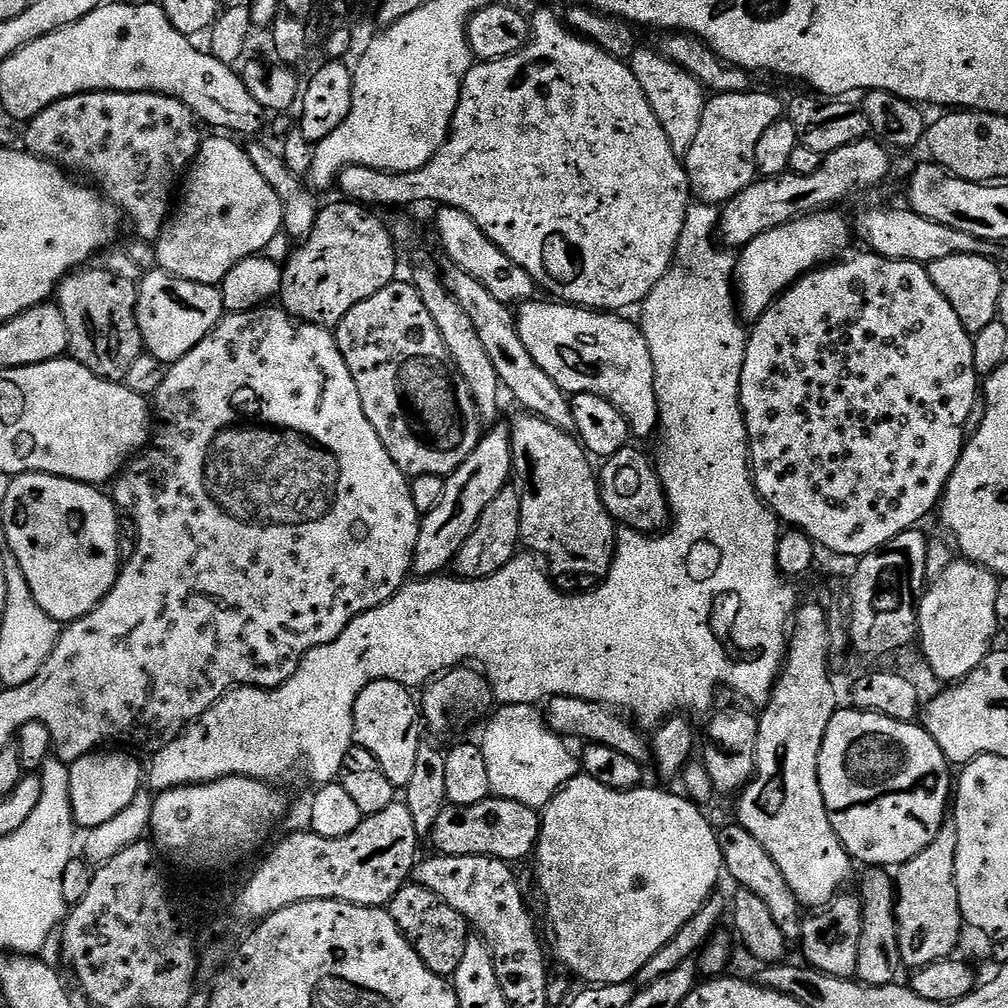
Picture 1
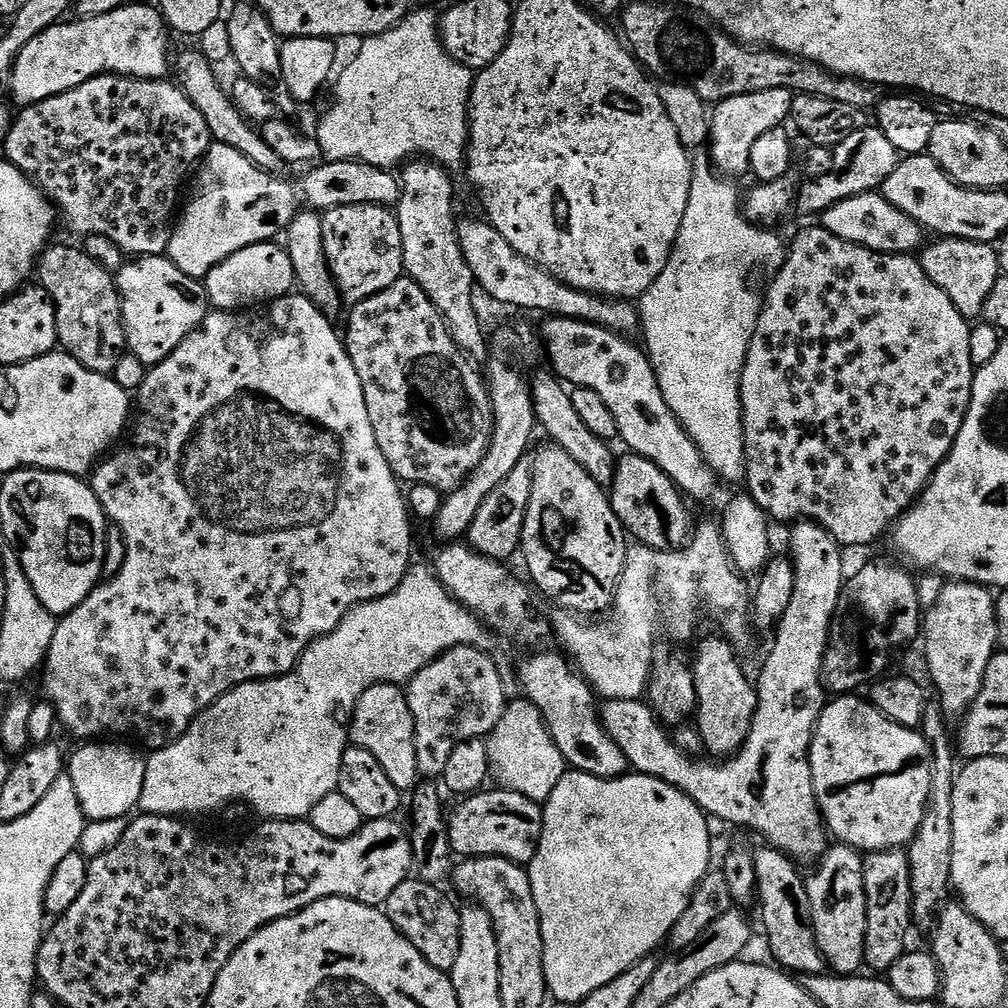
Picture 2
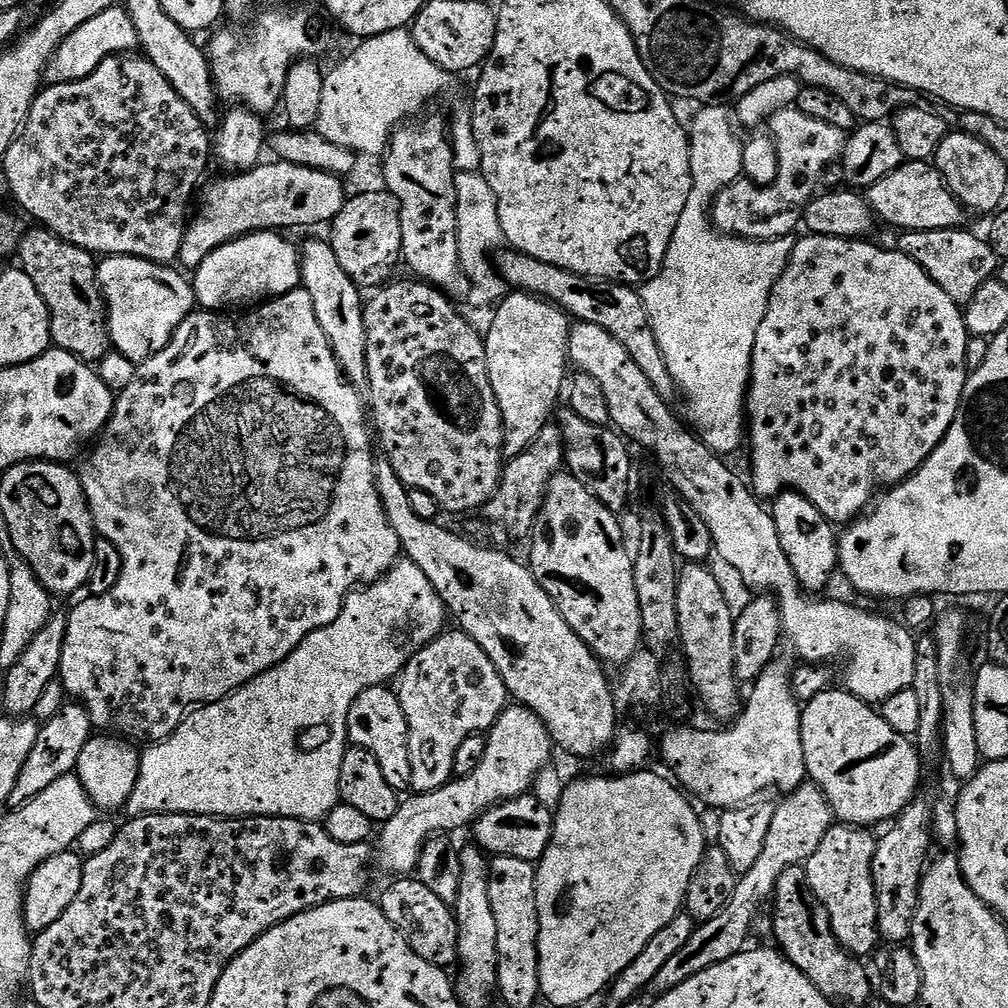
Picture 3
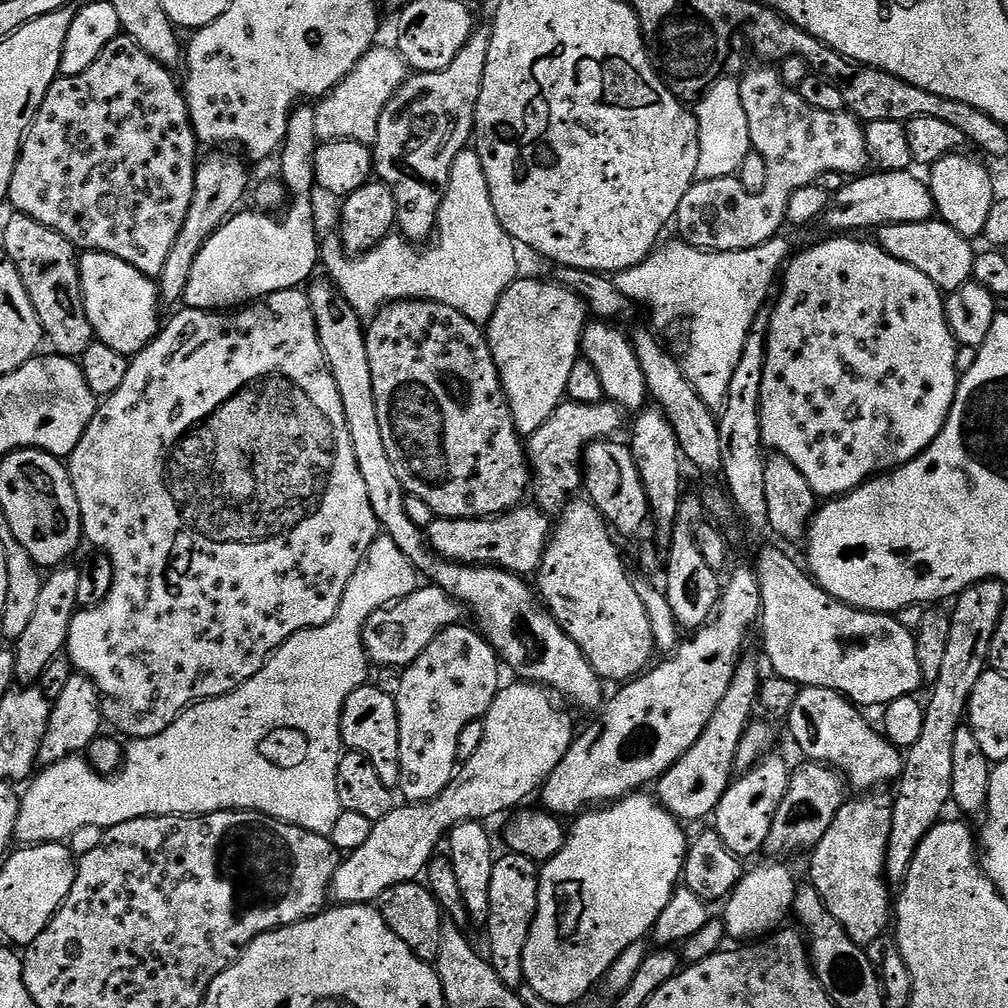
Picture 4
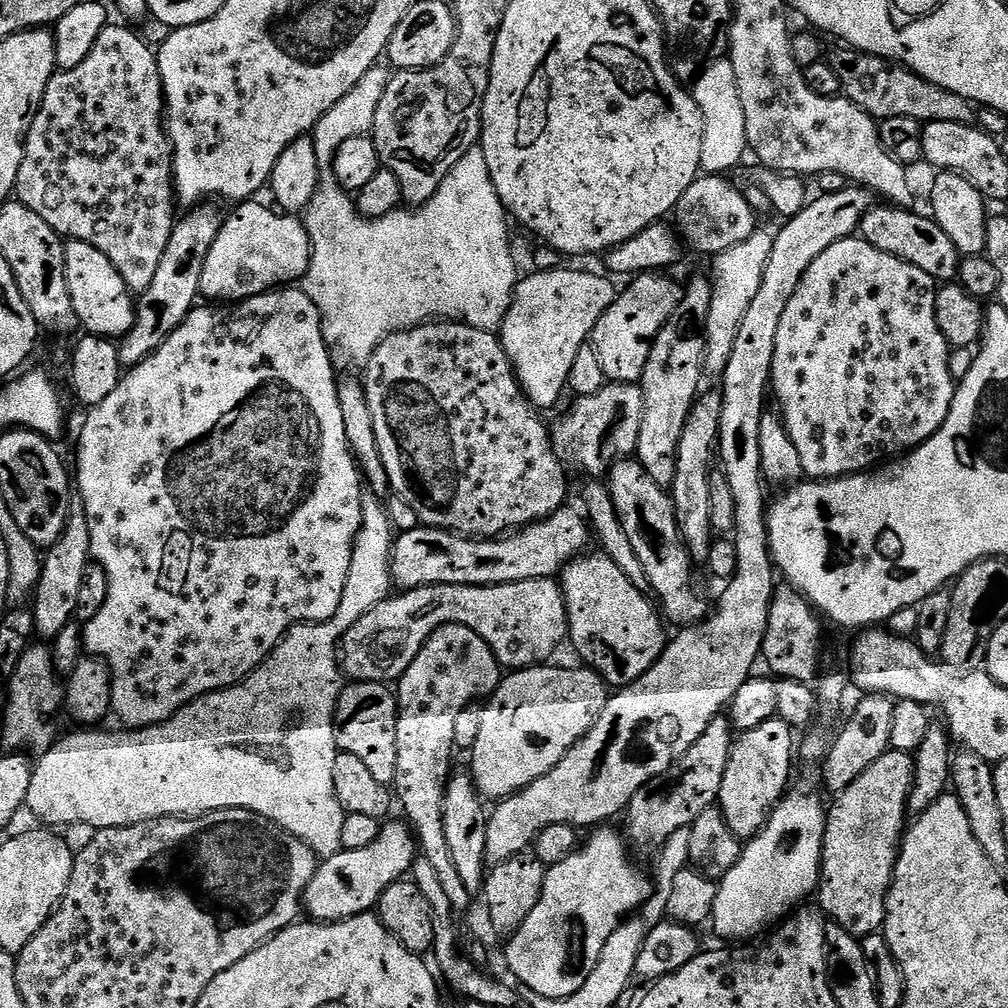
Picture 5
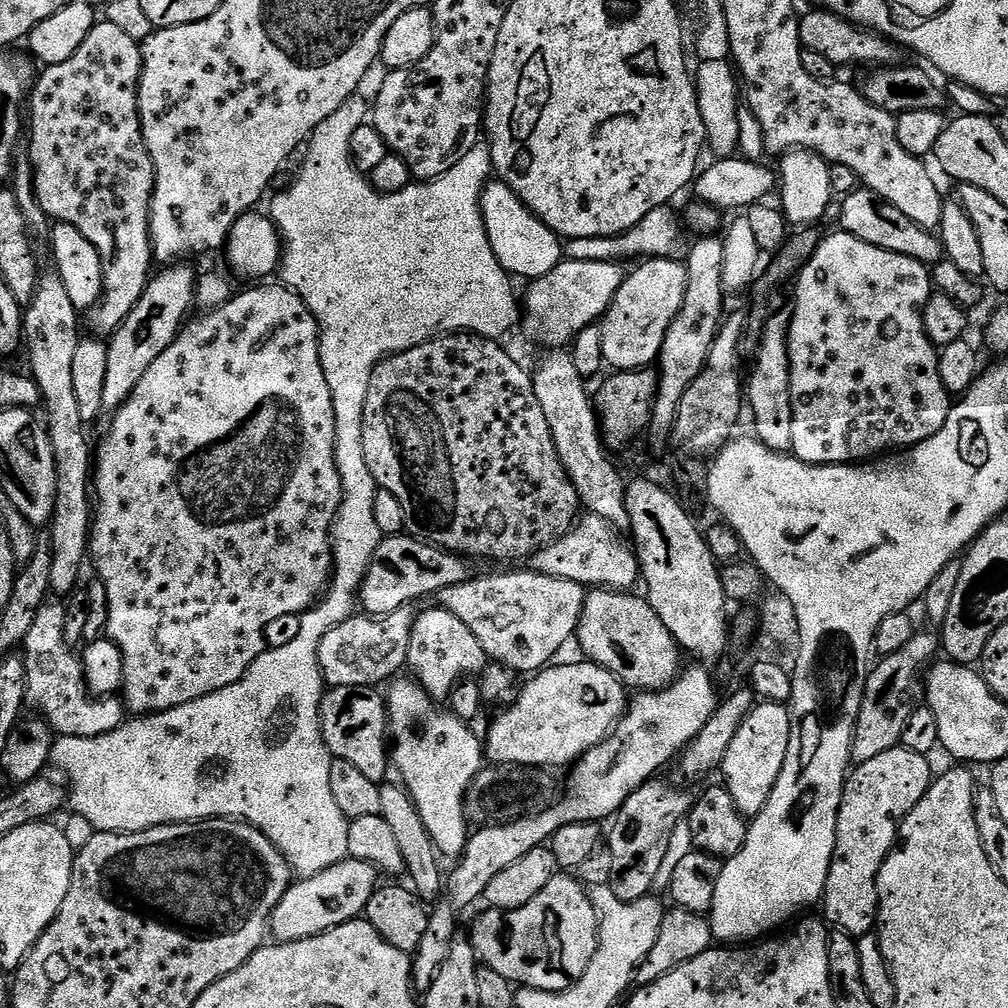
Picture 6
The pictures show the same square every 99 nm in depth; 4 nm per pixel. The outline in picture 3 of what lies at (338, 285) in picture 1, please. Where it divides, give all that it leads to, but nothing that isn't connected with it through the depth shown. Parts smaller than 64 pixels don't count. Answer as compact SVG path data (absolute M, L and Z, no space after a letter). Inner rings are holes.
M379 191L349 195L330 225L330 243L334 254L338 254L338 262L342 262L342 270L346 270L352 281L364 290L376 290L389 283L396 263L399 265L402 260L400 207L392 192Z

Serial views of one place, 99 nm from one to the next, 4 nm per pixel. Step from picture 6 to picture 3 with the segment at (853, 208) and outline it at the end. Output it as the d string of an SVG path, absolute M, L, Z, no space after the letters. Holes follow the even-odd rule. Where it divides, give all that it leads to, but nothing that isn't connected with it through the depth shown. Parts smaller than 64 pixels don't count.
M963 227L917 232L901 231L898 244L899 251L905 252L910 259L918 262L918 266L926 270L928 277L938 282L938 286L942 286L942 290L950 294L952 301L961 306L968 304L970 298L974 298L982 282L993 279L998 272L998 259L989 241L983 235L975 236L972 232L964 231Z

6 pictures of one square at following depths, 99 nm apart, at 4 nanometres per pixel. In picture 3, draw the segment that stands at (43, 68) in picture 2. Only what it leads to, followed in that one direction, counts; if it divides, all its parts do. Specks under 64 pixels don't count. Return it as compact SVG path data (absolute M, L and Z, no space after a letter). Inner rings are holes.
M117 6L98 14L98 18L90 18L70 38L66 38L58 46L55 56L48 63L44 71L44 78L48 84L65 84L81 80L90 75L106 58L121 54L132 54L140 48L138 30L134 30L134 22L130 18L127 7Z

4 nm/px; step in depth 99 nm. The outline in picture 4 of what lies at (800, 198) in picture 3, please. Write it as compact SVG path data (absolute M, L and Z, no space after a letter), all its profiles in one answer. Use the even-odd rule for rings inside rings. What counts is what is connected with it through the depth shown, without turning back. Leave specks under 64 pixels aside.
M756 66L760 68L752 68L744 77L739 77L740 97L742 98L742 110L746 110L746 122L750 122L750 138L755 152L763 157L768 166L768 181L761 192L751 192L746 190L746 186L742 186L742 182L738 178L724 176L720 180L700 180L693 184L690 190L686 190L686 198L682 198L682 202L678 206L674 217L675 227L680 227L679 235L687 244L693 244L695 248L705 248L708 252L737 252L738 250L750 250L754 246L762 246L768 240L775 240L781 235L780 227L785 227L788 218L788 208L791 206L791 198L796 192L802 190L806 186L815 184L822 178L822 174L830 174L831 172L841 172L846 178L855 177L857 174L863 173L867 164L870 164L870 153L868 150L868 140L864 137L865 125L857 120L851 112L845 110L842 112L823 112L822 110L814 110L814 106L810 106L810 102L806 102L806 98L800 96L799 91L789 88L784 83L783 75L779 71L776 72L772 66Z

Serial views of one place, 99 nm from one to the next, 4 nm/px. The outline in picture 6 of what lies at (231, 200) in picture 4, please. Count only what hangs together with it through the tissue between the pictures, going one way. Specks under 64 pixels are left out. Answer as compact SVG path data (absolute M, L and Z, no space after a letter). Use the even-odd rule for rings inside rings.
M177 262L161 267L160 273L157 271L149 279L142 298L138 298L138 306L130 310L130 318L126 318L126 322L122 322L122 326L111 333L107 341L106 382L102 389L105 413L115 413L116 409L124 405L126 398L134 394L134 386L142 382L146 370L150 370L151 364L162 355L162 350L174 343L177 334L189 319L188 311L194 308L198 279L198 272L190 265L188 262Z

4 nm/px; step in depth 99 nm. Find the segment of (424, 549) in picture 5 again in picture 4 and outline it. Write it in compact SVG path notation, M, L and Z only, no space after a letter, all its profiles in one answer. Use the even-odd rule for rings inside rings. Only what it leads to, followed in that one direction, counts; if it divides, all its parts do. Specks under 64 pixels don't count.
M517 506L499 516L474 518L437 518L426 529L428 544L437 556L455 564L475 564L482 568L500 568L515 576L528 578L539 573L540 563L552 539L554 524L550 517L537 507Z

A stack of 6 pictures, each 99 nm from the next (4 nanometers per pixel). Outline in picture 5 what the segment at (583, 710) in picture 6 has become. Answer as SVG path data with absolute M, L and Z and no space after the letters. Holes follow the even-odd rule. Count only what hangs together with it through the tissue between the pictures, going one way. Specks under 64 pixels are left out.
M533 666L512 670L501 679L494 695L483 705L482 730L478 740L470 749L472 769L470 775L481 797L499 802L505 796L513 796L522 791L530 782L542 778L583 736L594 726L598 714L606 706L610 692L599 672L587 667L548 668L552 666Z

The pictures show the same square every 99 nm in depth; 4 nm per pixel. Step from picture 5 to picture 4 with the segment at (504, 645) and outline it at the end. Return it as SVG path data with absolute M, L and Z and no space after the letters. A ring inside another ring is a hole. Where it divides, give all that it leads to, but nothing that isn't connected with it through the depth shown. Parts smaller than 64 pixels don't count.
M417 587L416 591L411 592L406 598L397 600L395 604L387 608L380 608L374 614L370 614L370 618L364 623L364 653L375 667L377 664L380 668L396 668L395 670L407 668L420 657L422 650L426 650L426 646L430 646L430 642L434 642L439 632L457 627L463 621L460 619L463 618L465 609L459 600L438 587L427 587Z

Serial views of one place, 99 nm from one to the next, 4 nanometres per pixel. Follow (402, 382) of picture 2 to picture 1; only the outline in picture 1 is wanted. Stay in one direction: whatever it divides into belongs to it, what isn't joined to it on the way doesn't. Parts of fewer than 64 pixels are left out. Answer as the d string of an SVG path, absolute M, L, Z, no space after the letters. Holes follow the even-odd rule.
M410 282L400 283L388 284L382 290L378 290L378 294L366 298L366 302L358 302L358 306L354 306L354 310L350 310L350 314L346 314L346 318L342 318L342 322L336 325L334 329L336 345L346 362L346 370L350 370L350 378L354 378L354 386L358 386L358 398L362 398L362 410L366 410L366 418L370 418L370 426L374 426L378 438L382 438L382 446L386 446L386 454L394 458L394 466L398 466L398 470L402 470L409 478L426 474L447 478L454 470L458 470L458 466L462 466L462 462L466 462L466 458L470 458L470 454L478 446L482 435L480 411L470 394L470 386L466 386L462 374L458 374L450 358L450 350L446 350L446 342L442 342L442 334L438 334L438 326L434 326L434 318L430 318L430 310L426 310L422 298L418 298L418 290Z

